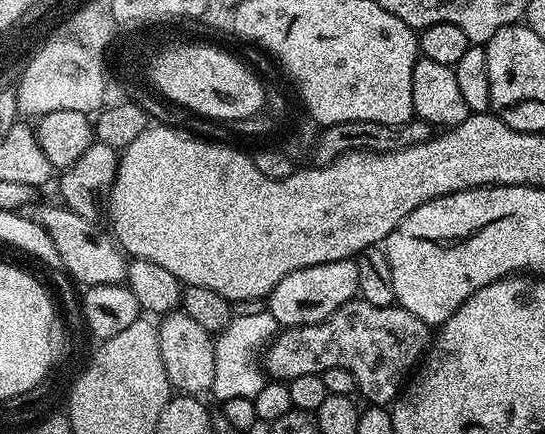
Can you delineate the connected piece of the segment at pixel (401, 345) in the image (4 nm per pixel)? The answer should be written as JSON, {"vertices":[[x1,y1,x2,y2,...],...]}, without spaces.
{"vertices":[[349,299,332,317,316,325,279,330,264,351,264,371,278,381,322,375,328,369,348,369,356,377,360,395,370,405,390,405,407,382,406,374,419,366,432,342,431,324,397,305,372,305,367,299]]}

